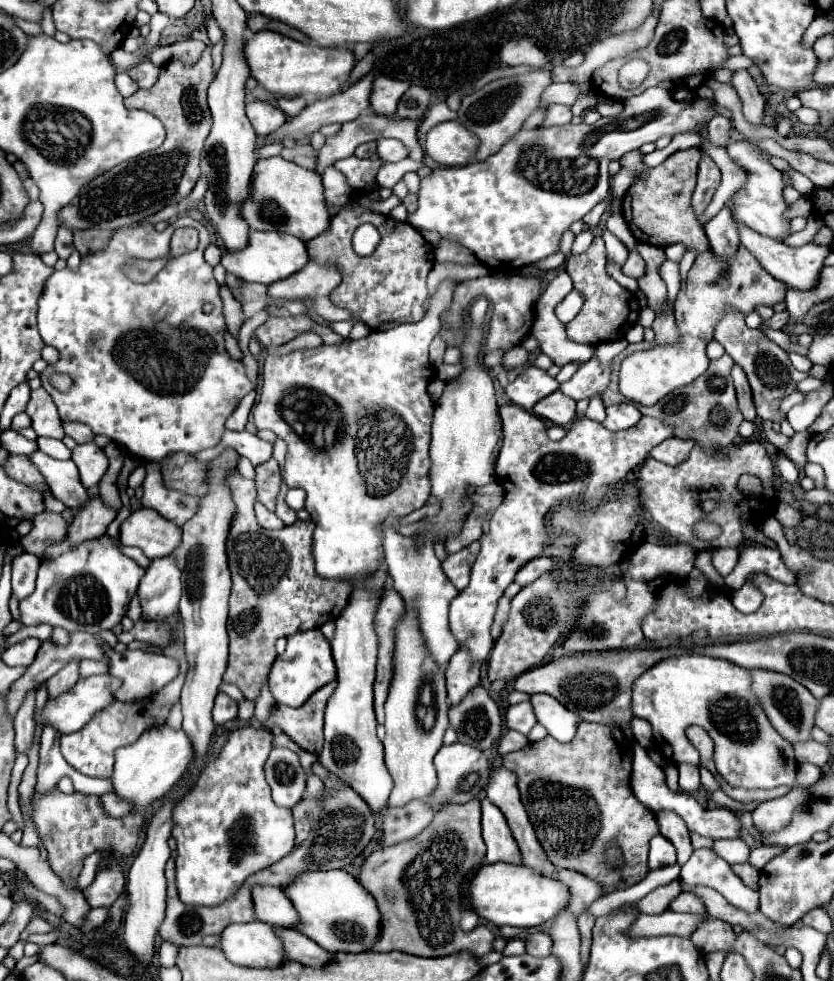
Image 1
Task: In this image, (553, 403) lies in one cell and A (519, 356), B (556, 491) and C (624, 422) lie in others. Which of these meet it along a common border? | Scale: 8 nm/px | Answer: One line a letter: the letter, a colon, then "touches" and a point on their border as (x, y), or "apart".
A: apart
B: touches (539, 417)
C: apart

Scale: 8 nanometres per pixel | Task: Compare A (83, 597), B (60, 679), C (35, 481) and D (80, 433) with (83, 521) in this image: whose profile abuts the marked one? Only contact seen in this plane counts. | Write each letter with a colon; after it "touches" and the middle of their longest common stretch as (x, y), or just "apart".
A: touches (85, 540)
B: apart
C: apart
D: apart

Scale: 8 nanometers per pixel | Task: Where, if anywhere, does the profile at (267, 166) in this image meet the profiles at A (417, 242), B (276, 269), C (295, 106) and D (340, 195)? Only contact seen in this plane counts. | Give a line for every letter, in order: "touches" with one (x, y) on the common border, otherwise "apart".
A: touches (320, 234)
B: touches (279, 232)
C: apart
D: touches (323, 192)

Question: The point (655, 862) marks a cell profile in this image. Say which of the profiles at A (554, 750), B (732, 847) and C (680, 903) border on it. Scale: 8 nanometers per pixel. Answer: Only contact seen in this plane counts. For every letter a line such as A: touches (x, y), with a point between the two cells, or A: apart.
A: touches (649, 849)
B: apart
C: apart

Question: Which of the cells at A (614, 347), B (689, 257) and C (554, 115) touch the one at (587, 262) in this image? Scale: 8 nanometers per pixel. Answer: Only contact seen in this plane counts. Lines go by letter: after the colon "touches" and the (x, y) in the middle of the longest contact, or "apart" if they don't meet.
A: touches (610, 340)
B: apart
C: apart

